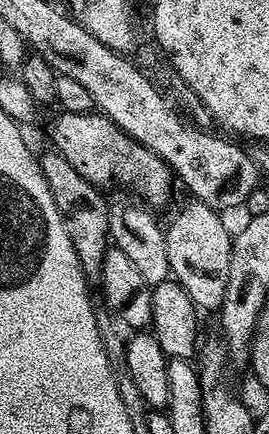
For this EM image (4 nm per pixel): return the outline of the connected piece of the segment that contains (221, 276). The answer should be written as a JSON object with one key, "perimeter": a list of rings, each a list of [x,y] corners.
{"perimeter":[[[204,203],[188,204],[166,223],[164,232],[166,251],[169,254],[171,278],[182,285],[190,301],[201,312],[215,312],[226,296],[227,277],[230,270],[230,253],[233,232],[223,223],[221,212]]]}

